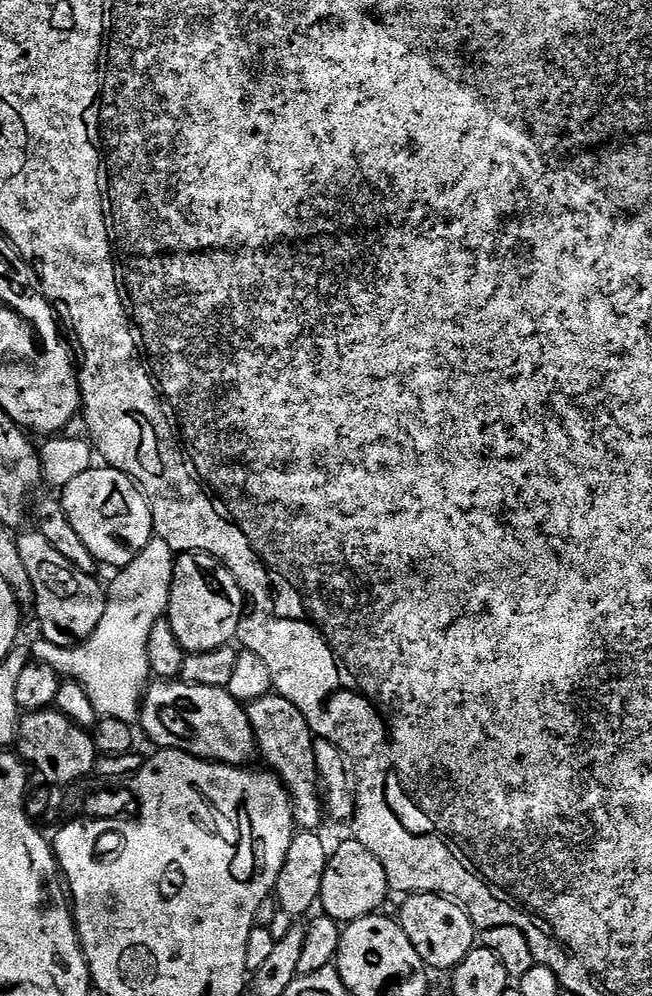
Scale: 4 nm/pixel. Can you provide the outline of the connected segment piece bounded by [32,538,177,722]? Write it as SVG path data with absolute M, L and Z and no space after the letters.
M154 538L150 543L144 547L138 555L134 557L130 563L124 568L119 569L115 573L116 576L112 580L112 585L109 583L107 585L106 591L108 594L108 606L107 612L103 615L103 620L98 626L98 630L89 640L84 640L81 644L76 644L72 648L63 648L62 646L54 646L54 642L50 642L49 640L40 638L37 639L37 644L33 646L32 652L37 661L41 664L51 664L55 667L56 671L60 673L61 677L71 678L75 680L77 683L83 685L83 687L87 690L87 693L90 694L90 700L94 707L97 710L97 713L101 717L105 716L113 716L114 718L118 718L119 720L126 720L129 722L135 721L137 717L140 715L140 709L142 707L142 701L144 699L144 695L146 693L146 689L149 687L150 679L148 680L148 676L151 677L153 675L152 667L150 666L150 662L148 661L148 643L150 642L150 634L154 630L154 626L156 624L161 623L165 619L167 610L168 610L168 599L170 598L170 590L172 586L172 571L175 570L175 564L177 560L177 556L172 553L172 545L169 543L167 539L160 540L164 538Z

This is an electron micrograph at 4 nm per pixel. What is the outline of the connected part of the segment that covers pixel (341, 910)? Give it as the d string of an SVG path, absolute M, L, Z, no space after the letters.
M348 838L345 844L340 844L333 850L332 856L330 852L324 866L318 897L319 907L324 907L323 915L347 926L353 920L379 913L387 896L390 896L390 889L384 864L378 862L374 853L362 846L359 839Z

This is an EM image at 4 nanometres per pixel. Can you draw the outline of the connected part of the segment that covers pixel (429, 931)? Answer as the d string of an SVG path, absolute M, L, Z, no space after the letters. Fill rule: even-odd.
M433 892L413 893L405 900L398 923L424 964L433 971L457 968L478 942L478 929L468 912L455 900Z

